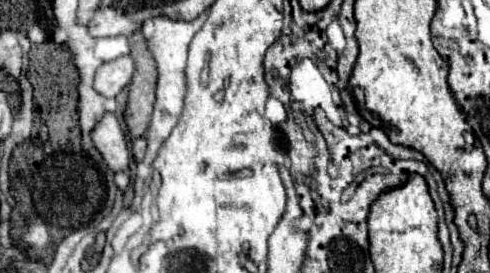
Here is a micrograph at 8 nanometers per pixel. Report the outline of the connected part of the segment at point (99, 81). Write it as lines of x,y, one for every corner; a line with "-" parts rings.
123,56
103,64
95,74
95,90
107,98
115,98
133,80
133,58

